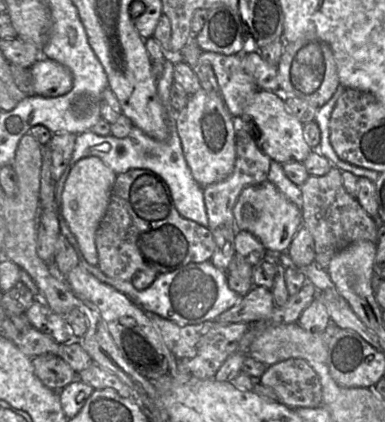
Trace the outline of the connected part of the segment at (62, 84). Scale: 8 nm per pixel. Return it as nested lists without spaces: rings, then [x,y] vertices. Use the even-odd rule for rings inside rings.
[[[41,57],[30,67],[34,95],[58,97],[68,93],[73,85],[71,71],[57,61]]]

